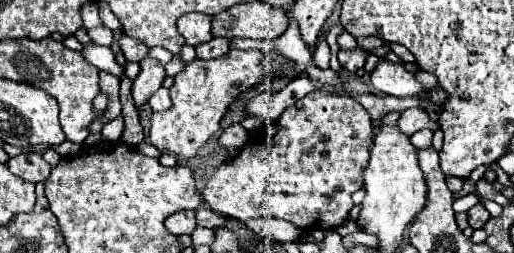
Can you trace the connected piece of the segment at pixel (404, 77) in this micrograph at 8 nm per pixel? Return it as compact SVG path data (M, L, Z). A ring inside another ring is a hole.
M379 59L375 69L369 75L371 85L387 95L395 97L407 97L407 95L417 95L425 97L427 91L415 81L415 77L401 65L401 63L391 63L385 59Z

